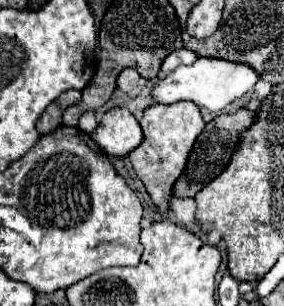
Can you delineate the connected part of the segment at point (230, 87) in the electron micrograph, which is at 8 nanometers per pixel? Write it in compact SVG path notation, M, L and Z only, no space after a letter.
M198 58L198 62L194 62L192 66L180 66L176 68L176 72L164 76L162 82L152 88L152 96L158 104L190 100L200 108L208 108L210 112L220 114L228 104L250 92L258 80L260 74L252 66L222 60L222 58Z

